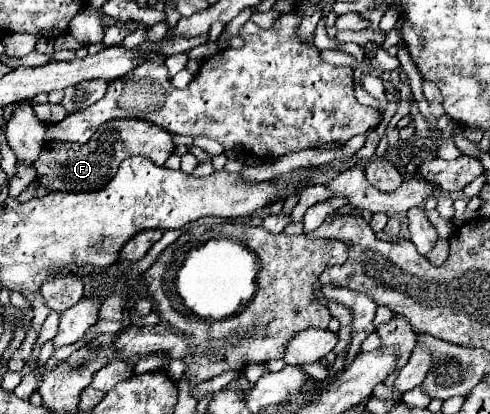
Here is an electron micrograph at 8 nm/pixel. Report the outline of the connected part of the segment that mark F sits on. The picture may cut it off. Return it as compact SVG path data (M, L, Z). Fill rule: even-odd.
M113 119L113 121L103 123L95 131L95 135L89 139L89 143L85 143L85 145L49 145L47 143L41 157L37 159L35 169L37 169L37 177L39 177L41 185L49 187L53 191L93 191L93 189L105 187L113 179L113 175L117 173L123 159L133 157L133 155L143 155L143 157L149 157L157 165L165 165L167 157L173 151L175 151L173 135L167 133L165 129L161 129L149 121L143 121L143 119Z

